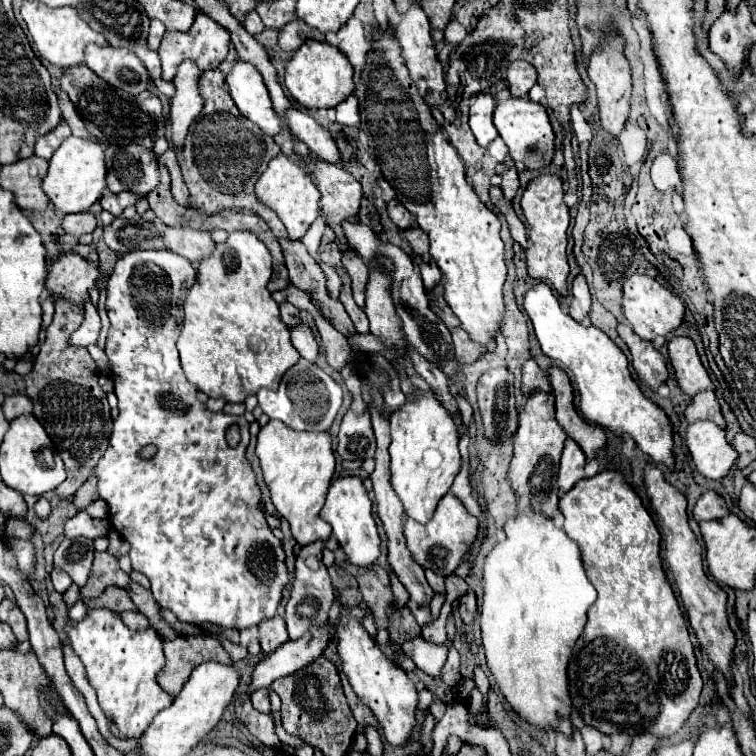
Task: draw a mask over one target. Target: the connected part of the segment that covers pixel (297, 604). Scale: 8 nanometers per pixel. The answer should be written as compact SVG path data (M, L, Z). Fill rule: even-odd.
M331 537L326 542L312 542L308 546L302 546L302 550L298 552L296 558L296 578L292 584L292 592L290 592L290 600L286 604L286 626L288 626L288 634L290 640L298 640L300 636L308 634L310 630L324 626L328 620L328 610L334 602L334 592L330 586L330 576L326 572L326 566L322 564L322 550L324 548L332 547L334 540L334 547L339 547L336 538Z

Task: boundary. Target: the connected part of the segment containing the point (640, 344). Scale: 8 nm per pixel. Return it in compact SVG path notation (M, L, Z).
M618 324L618 336L626 342L632 354L632 366L638 378L656 392L668 380L668 366L664 356L652 346L650 340L640 338L628 324Z

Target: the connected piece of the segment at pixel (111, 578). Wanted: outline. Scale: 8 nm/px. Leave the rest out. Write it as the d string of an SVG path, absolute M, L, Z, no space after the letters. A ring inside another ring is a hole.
M96 552L92 572L88 576L88 582L80 588L80 594L84 598L96 598L98 594L102 594L106 586L126 588L128 584L130 584L130 578L118 568L118 560L108 552Z

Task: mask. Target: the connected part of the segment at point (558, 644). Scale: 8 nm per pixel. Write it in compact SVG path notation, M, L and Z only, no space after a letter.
M532 506L516 508L514 516L504 524L504 534L506 538L486 554L482 568L484 596L480 608L480 624L488 668L494 674L508 704L522 718L538 728L552 726L560 728L564 734L570 734L572 702L568 696L566 666L572 654L572 646L580 638L586 624L586 612L596 600L596 590L586 578L580 560L580 546L568 534L564 534L564 530L554 524L554 520L540 512L536 514Z

